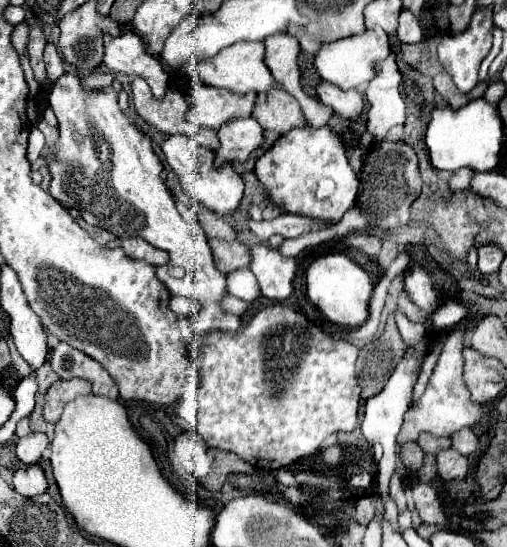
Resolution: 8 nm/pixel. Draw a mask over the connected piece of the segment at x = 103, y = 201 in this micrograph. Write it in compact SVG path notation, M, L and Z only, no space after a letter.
M62 74L62 76L56 80L56 84L54 84L54 86L49 90L49 105L51 109L54 110L54 114L56 114L58 122L60 122L60 126L58 126L60 136L58 136L56 144L54 144L54 146L50 146L46 152L42 152L42 158L46 158L46 162L48 162L48 172L50 172L50 176L52 176L50 186L48 186L50 196L52 196L54 200L58 200L62 206L78 210L78 212L80 212L80 216L82 216L88 224L92 224L92 226L104 228L104 230L108 230L108 232L112 232L112 234L116 234L116 236L134 236L134 238L144 238L144 240L146 240L146 242L150 242L152 246L166 250L166 252L170 254L170 262L168 262L168 264L164 264L164 266L160 266L160 268L156 268L158 280L160 280L160 282L164 282L164 284L176 284L176 278L174 278L174 276L170 276L170 268L182 268L182 272L180 272L180 274L184 274L184 276L190 276L190 278L192 278L192 286L190 286L190 288L192 288L192 292L188 292L188 298L192 298L192 300L198 304L198 312L194 312L194 314L190 316L190 324L192 324L192 328L196 330L196 334L198 334L198 336L204 336L204 334L208 334L208 332L212 332L212 330L220 330L220 332L222 332L222 330L224 330L224 332L236 332L236 330L240 328L240 318L238 318L238 316L234 316L234 314L228 314L228 312L220 306L220 300L228 294L228 290L226 290L226 274L222 274L222 272L214 266L214 256L212 256L212 248L210 248L210 244L208 244L206 232L202 230L202 226L200 226L198 222L186 222L186 220L180 216L180 212L176 210L176 204L174 204L174 200L172 200L172 196L170 196L170 192L168 192L166 180L162 178L162 162L160 162L158 154L154 152L152 136L150 136L150 134L146 134L146 132L140 132L140 130L138 130L138 128L128 120L126 112L122 112L122 110L120 110L120 106L118 106L118 92L116 92L112 86L104 86L104 88L84 88L84 86L82 86L82 80L78 78L78 74Z

